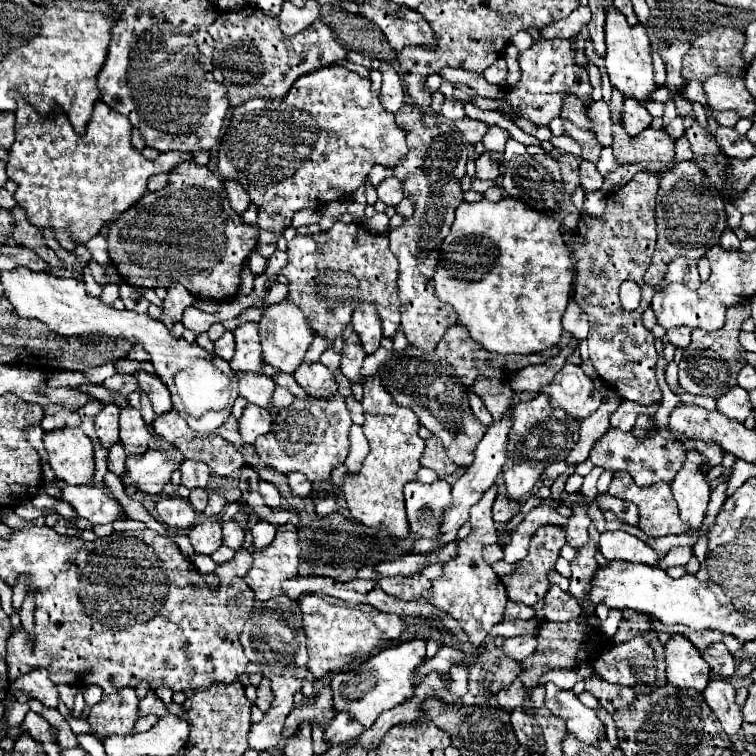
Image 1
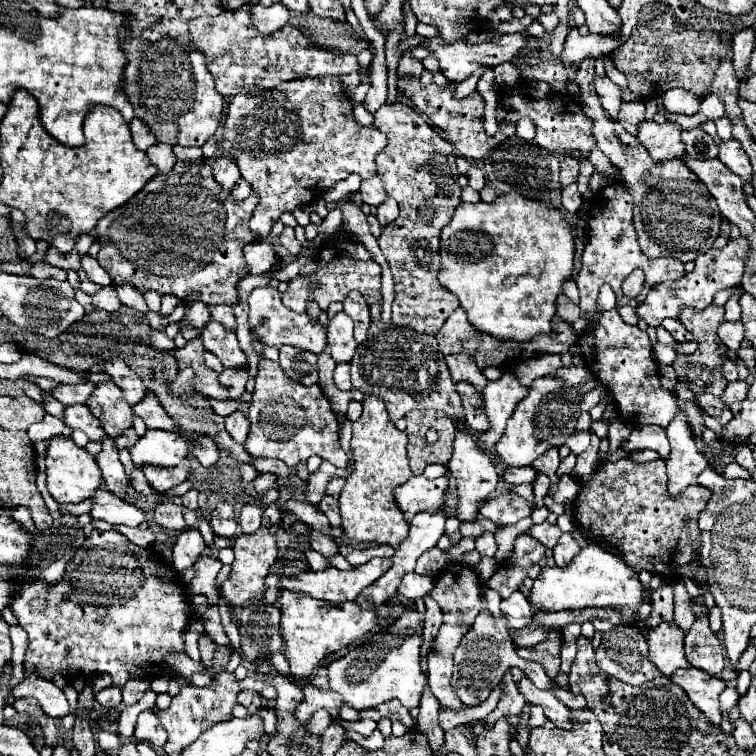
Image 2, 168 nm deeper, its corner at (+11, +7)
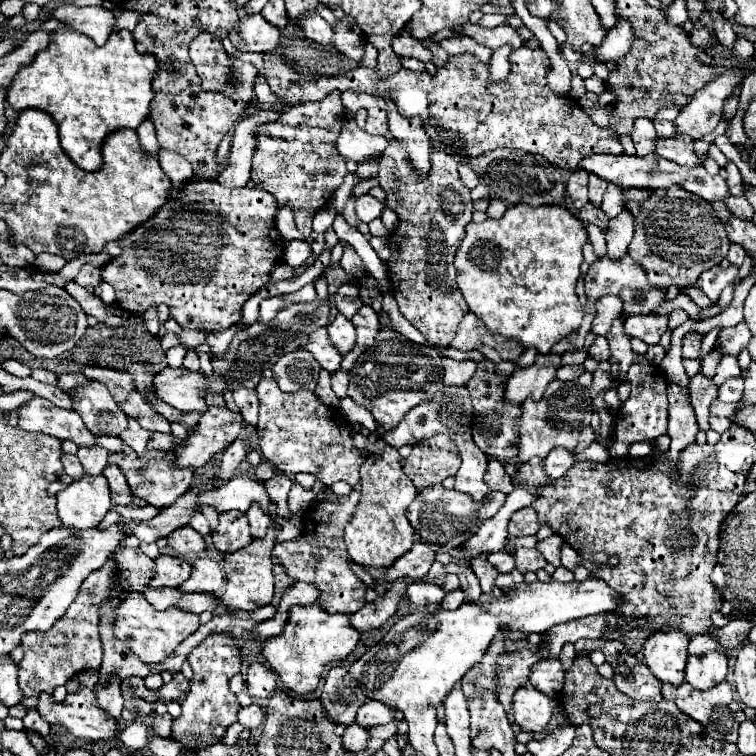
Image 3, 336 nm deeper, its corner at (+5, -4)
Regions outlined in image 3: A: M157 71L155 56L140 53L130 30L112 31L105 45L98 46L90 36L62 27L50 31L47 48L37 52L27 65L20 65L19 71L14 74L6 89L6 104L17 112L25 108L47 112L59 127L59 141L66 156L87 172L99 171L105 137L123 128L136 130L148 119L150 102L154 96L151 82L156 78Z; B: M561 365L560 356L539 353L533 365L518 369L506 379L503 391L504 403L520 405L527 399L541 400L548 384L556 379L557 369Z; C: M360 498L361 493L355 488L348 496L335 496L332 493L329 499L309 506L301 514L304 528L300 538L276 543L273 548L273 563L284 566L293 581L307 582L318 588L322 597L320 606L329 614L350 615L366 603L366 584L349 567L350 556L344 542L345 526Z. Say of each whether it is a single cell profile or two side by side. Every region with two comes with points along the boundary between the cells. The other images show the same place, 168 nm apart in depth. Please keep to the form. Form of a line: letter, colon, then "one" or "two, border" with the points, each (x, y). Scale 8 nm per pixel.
A: one
B: one
C: one

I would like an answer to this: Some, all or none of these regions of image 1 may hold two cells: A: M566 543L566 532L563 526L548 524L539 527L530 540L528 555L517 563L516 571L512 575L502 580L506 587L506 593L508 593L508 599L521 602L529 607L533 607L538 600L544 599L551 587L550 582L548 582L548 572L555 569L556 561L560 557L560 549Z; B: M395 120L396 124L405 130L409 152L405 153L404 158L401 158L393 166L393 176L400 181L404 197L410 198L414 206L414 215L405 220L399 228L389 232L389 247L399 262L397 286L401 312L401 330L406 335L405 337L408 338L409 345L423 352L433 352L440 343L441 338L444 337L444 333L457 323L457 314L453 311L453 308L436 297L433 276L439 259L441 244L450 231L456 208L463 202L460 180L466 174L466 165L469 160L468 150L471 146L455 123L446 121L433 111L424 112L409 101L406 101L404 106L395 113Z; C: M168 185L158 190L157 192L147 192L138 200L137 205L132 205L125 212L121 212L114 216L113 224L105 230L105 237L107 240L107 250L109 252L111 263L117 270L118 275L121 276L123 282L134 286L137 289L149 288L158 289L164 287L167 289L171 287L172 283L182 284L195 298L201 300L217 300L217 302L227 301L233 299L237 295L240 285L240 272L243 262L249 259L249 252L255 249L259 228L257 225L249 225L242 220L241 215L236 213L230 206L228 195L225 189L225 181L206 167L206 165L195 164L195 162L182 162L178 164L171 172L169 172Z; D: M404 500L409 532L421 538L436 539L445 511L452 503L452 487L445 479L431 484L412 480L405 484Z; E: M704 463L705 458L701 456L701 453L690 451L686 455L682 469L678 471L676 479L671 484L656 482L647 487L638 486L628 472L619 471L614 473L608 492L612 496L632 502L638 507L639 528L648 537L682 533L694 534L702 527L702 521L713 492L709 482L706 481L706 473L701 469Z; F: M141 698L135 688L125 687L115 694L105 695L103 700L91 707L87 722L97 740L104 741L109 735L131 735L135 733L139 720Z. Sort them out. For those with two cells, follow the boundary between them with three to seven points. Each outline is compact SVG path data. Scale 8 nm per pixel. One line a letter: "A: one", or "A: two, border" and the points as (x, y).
A: one
B: one
C: one
D: one
E: two, border (671, 484), (670, 489), (676, 502), (678, 515), (687, 526), (686, 532)
F: one

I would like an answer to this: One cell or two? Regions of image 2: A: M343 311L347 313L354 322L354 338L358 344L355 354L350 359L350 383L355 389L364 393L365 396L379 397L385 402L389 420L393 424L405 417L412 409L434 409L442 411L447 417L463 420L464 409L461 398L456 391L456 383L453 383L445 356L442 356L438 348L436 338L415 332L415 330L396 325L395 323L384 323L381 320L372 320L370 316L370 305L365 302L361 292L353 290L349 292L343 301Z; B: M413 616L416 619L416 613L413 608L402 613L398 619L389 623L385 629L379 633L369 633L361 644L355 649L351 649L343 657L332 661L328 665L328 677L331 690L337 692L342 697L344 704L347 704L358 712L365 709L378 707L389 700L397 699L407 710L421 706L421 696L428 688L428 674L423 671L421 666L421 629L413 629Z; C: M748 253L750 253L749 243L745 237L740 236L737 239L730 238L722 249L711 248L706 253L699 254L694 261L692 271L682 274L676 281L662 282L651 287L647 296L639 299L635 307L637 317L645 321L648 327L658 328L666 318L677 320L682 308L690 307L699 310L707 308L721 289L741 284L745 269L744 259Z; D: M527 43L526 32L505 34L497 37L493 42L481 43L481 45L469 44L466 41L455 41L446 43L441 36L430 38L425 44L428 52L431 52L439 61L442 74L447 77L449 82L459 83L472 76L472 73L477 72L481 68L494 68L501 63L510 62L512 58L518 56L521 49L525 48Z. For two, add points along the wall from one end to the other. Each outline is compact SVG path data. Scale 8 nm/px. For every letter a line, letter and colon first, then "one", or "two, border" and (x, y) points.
A: two, border (372, 320), (369, 323), (366, 338), (362, 343), (358, 344)
B: one
C: one
D: one

